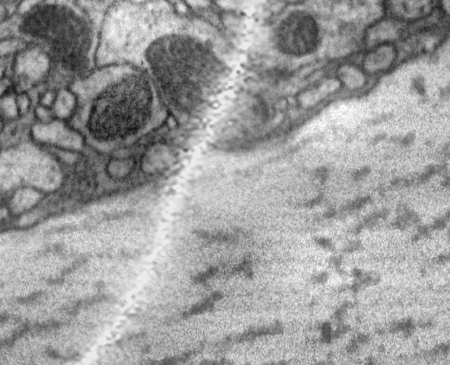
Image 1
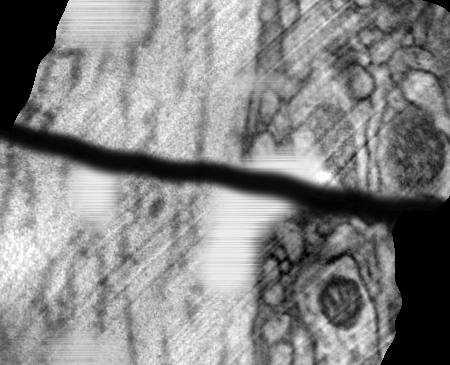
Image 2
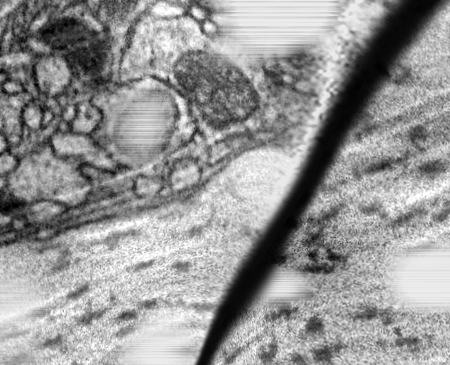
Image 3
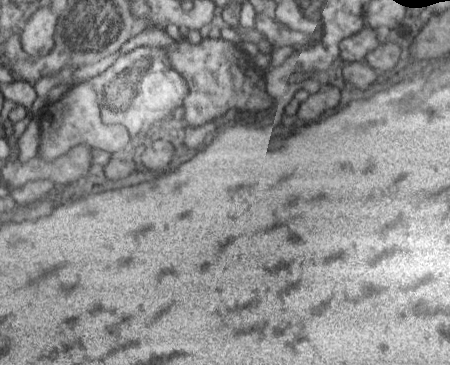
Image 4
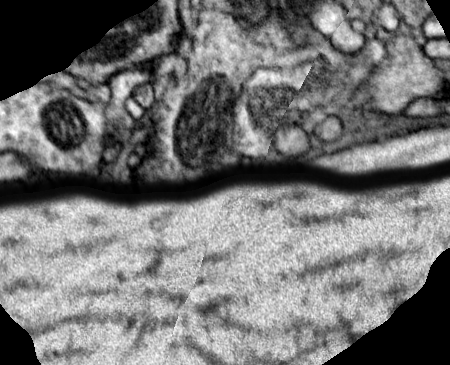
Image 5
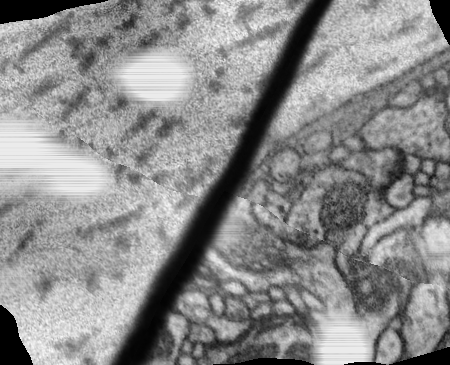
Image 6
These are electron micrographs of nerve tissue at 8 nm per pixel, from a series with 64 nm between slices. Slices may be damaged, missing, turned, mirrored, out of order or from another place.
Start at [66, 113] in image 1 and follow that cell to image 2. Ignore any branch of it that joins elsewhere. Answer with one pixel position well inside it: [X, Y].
[363, 81]

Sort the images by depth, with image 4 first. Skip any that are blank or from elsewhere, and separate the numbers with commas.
4, 2, 6, 5, 3, 1

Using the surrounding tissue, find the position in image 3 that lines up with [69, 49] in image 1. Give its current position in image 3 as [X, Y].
[91, 63]

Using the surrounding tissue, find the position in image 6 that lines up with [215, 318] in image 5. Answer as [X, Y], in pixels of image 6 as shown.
[118, 95]

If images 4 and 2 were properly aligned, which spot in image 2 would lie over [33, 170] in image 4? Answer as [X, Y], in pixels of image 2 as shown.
[306, 21]

